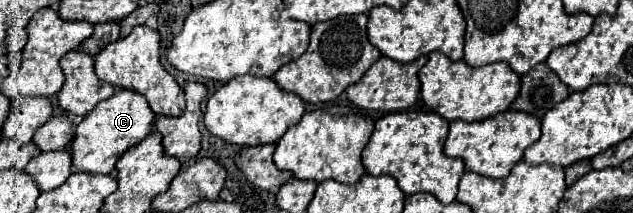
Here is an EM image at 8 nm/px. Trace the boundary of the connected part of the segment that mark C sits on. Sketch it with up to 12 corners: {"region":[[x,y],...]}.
{"region":[[117,89],[75,129],[73,167],[111,173],[153,127],[133,89]]}

